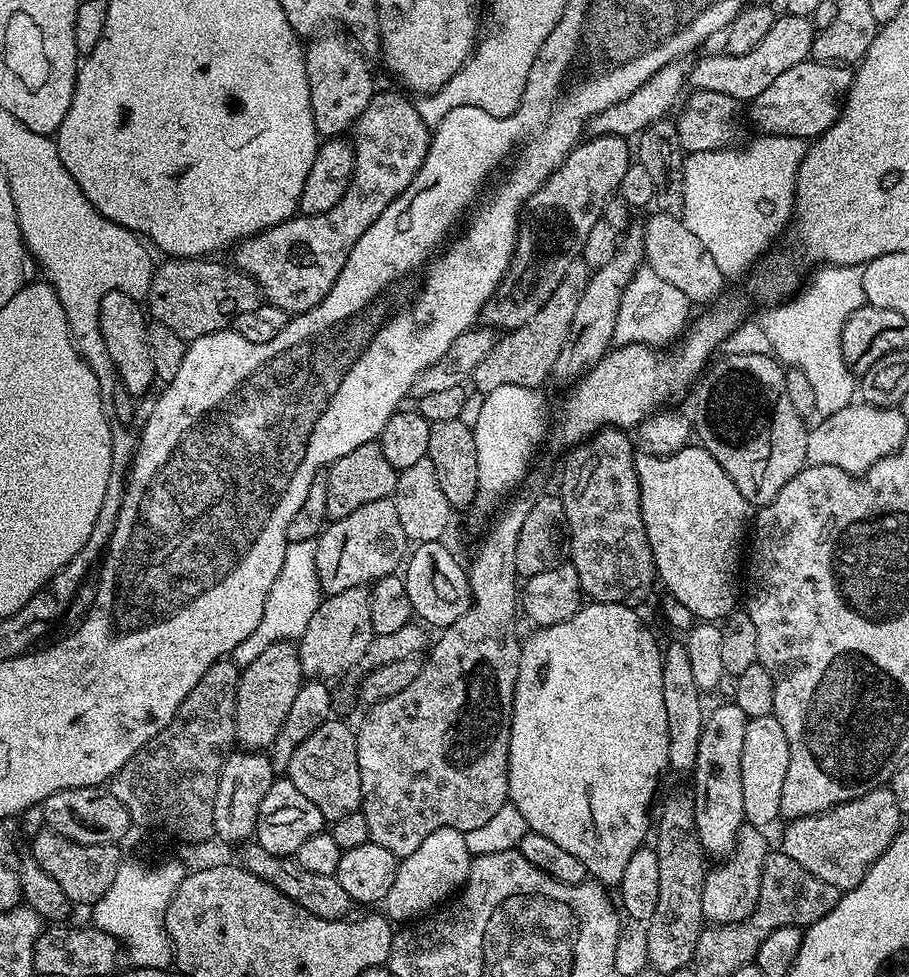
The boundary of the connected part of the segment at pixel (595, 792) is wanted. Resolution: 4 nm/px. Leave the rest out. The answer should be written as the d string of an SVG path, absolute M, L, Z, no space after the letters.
M595 602L585 603L579 610L572 615L566 622L558 622L554 626L546 626L545 628L537 627L536 633L527 641L523 641L520 649L520 673L516 679L516 689L514 690L514 702L512 703L512 729L510 730L510 746L508 747L508 798L513 806L518 810L518 814L522 814L522 818L526 818L529 829L538 834L551 838L557 846L564 847L569 854L574 854L574 858L578 858L578 862L582 862L585 873L591 879L605 885L619 885L622 873L626 871L626 862L630 862L630 858L645 843L644 835L649 835L650 820L648 824L648 811L652 808L652 799L656 796L656 787L660 784L660 775L669 771L668 766L668 735L666 734L666 706L662 702L662 666L664 658L662 655L661 645L656 645L656 636L650 629L644 625L644 620L639 616L636 608L627 608L625 604L598 604Z

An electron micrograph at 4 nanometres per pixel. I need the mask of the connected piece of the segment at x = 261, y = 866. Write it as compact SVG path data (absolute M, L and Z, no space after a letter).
M255 842L245 843L241 848L244 848L238 857L241 868L262 878L267 884L275 886L282 894L286 894L286 898L290 898L298 906L310 910L310 914L318 914L318 918L327 920L347 920L353 915L354 902L350 898L350 894L346 894L346 890L342 890L342 882L338 882L335 876L314 874L311 870L298 866L296 859L269 854Z

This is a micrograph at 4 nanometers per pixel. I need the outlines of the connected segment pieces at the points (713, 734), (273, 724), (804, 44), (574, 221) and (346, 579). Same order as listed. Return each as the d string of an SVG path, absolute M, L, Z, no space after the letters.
M731 702L718 705L704 717L696 767L692 769L690 779L696 787L692 796L696 836L709 857L728 857L736 848L740 829L746 824L742 810L742 741L746 738L749 719Z
M286 640L266 646L266 650L262 650L262 654L254 658L254 662L243 665L236 695L237 743L248 750L269 749L305 679L300 665L300 649L295 643Z
M791 14L777 15L774 26L770 26L766 38L750 50L750 54L730 56L704 56L693 68L690 68L690 84L696 90L714 90L718 94L733 96L741 102L751 101L753 96L762 94L774 78L778 78L790 66L798 66L798 62L809 59L812 51L814 29L811 19L807 16L793 16Z
M596 134L591 138L593 140L585 139L577 144L562 166L558 166L558 170L548 176L548 181L525 200L522 223L516 234L516 250L512 253L507 277L500 281L495 297L484 303L482 320L485 325L496 330L511 330L530 322L530 318L542 310L546 298L558 290L558 282L562 282L562 274L566 274L570 262L581 259L590 230L603 217L606 202L619 189L622 174L626 174L630 163L629 141L625 137Z
M395 499L366 502L366 506L358 506L354 514L346 514L346 518L331 521L316 540L316 569L321 589L327 595L333 596L342 594L342 590L350 590L359 584L368 586L383 576L393 575L405 563L409 548L409 538L402 530L402 522L398 522Z

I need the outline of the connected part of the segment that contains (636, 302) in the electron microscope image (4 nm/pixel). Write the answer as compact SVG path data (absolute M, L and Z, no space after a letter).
M641 266L632 275L622 294L622 300L618 306L618 318L612 335L613 341L620 346L626 344L665 345L677 335L675 332L680 327L682 327L681 329L685 327L688 308L690 309L690 302L686 298L686 294L682 294L682 290L670 286L670 282L666 282L666 278L661 278L659 274L654 274L652 268Z

